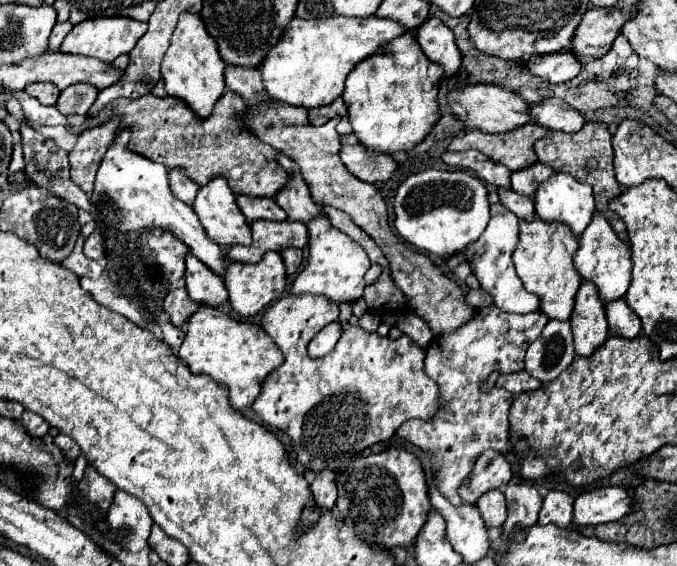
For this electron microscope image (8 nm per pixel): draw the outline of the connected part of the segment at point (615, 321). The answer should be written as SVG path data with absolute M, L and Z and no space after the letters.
M615 299L611 303L605 303L605 313L609 319L609 331L611 335L619 335L625 339L633 339L641 331L641 323L637 315L629 309L625 299Z

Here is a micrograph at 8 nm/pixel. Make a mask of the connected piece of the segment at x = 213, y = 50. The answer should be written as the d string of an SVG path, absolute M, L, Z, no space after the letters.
M181 13L179 23L173 31L171 45L161 63L161 77L165 81L165 91L173 97L185 99L197 115L209 117L215 101L223 95L225 79L223 79L225 63L219 55L215 39L207 33L201 17L197 13Z

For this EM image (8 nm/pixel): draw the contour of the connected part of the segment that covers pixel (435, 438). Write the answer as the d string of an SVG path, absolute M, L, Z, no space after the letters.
M497 307L479 309L475 317L455 333L435 337L427 347L425 371L441 387L443 407L431 421L407 421L397 429L397 437L411 441L431 455L431 467L437 471L437 485L451 503L461 503L457 487L473 471L477 457L485 449L507 451L509 441L509 411L513 393L491 391L483 393L479 387L491 371L513 373L525 367L525 351L537 335L541 335L549 317L543 311L515 315Z

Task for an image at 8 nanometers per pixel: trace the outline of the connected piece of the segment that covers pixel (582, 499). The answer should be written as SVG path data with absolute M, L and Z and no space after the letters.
M607 485L581 493L573 505L573 527L617 521L631 511L633 499L625 487Z

